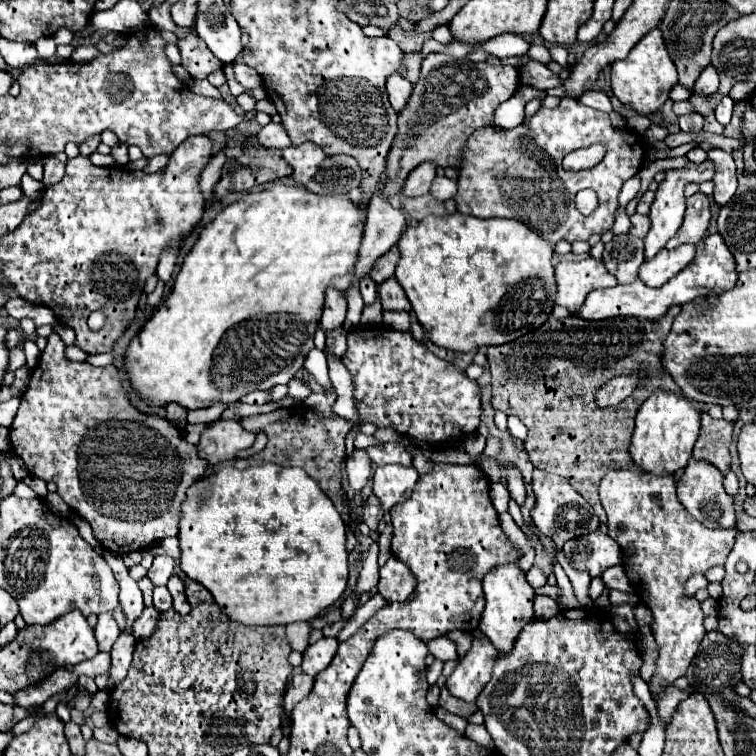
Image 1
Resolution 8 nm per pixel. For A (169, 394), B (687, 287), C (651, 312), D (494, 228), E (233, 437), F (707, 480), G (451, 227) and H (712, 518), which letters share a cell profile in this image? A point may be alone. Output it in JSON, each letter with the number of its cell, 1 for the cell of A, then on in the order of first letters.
{"A":1,"B":2,"C":2,"D":3,"E":4,"F":5,"G":3,"H":5}

